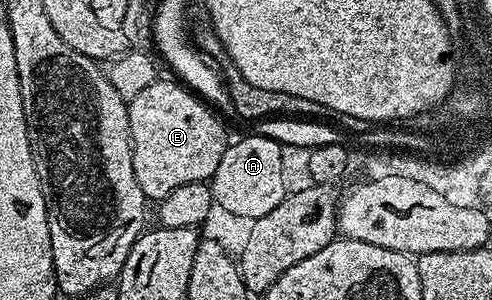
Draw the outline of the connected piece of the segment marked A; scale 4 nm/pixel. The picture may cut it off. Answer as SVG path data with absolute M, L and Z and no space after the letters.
M258 134L243 135L236 143L228 144L208 184L215 207L236 218L244 218L246 222L257 220L274 210L287 196L282 183L282 150L281 143Z

